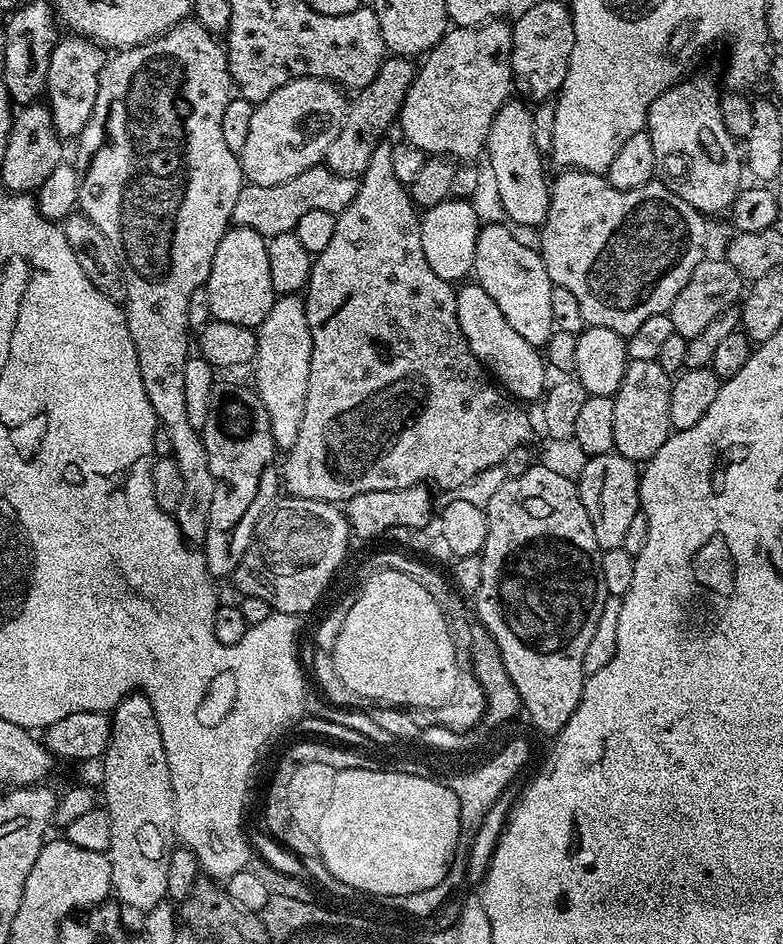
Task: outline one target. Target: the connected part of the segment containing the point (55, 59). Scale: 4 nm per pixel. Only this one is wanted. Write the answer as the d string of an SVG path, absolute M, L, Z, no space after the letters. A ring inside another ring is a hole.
M68 34L65 38L57 39L54 50L50 54L50 70L46 74L46 104L52 113L52 125L61 138L79 137L80 132L90 122L90 114L94 114L94 101L98 98L98 82L106 63L105 49L94 40L81 34Z

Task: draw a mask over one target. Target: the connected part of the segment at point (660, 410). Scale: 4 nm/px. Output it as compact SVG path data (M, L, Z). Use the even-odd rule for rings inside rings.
M629 360L614 402L614 450L628 460L647 462L667 442L674 429L670 422L673 377L657 360Z

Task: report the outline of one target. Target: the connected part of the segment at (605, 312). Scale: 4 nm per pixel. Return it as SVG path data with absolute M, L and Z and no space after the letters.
M570 168L559 174L561 176L557 180L555 177L551 181L548 213L538 232L540 235L538 251L546 266L546 274L550 274L555 287L565 288L570 290L570 294L574 294L578 306L582 309L585 325L614 330L614 334L627 338L630 334L634 334L634 330L638 330L638 326L642 326L642 322L654 318L654 314L668 313L674 298L678 298L682 286L686 286L686 282L690 282L690 274L694 274L694 266L698 266L698 262L706 259L704 247L708 244L708 228L704 225L705 217L686 202L682 202L682 198L678 198L678 194L674 194L666 185L659 182L638 186L638 190L614 190L614 186L610 186L607 175L599 172L583 172L580 168Z

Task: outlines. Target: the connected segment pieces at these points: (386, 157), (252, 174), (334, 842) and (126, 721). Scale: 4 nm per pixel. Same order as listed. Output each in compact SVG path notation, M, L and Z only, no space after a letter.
M383 142L383 143L381 143L381 144L379 144L379 145L378 145L378 146L376 146L376 147L375 147L375 149L374 149L374 152L373 152L373 154L372 154L372 155L371 155L371 157L370 157L370 162L369 162L369 165L368 165L368 166L366 166L366 168L365 168L365 170L364 170L364 173L363 173L363 175L361 175L361 176L360 176L360 177L359 177L359 180L358 180L358 187L357 187L357 190L356 190L356 193L355 193L355 194L354 194L354 198L353 198L353 199L352 199L352 201L351 201L351 202L350 202L350 206L346 206L346 210L342 210L342 211L341 211L341 212L339 212L339 213L338 213L338 215L337 215L337 218L336 218L336 225L335 225L335 226L334 226L334 235L333 235L333 236L332 236L332 237L331 237L331 238L330 238L330 242L329 242L329 243L328 243L328 244L327 244L327 245L326 245L326 250L322 250L322 251L321 251L321 252L318 252L318 253L315 253L315 256L314 256L314 259L313 259L313 261L312 261L312 273L311 273L311 274L310 274L310 278L309 278L309 279L308 279L308 287L307 287L307 289L306 289L306 295L305 295L305 296L304 296L304 297L303 297L303 302L304 302L304 309L305 309L305 310L306 310L306 318L307 318L307 319L308 319L308 325L309 325L309 326L310 326L310 338L311 338L311 339L312 339L312 353L311 353L311 354L310 354L310 382L309 382L309 383L308 383L308 385L307 385L307 386L306 386L306 410L302 410L302 426L298 426L298 438L294 438L294 446L293 446L293 447L292 447L292 448L290 448L290 449L287 449L287 452L286 452L286 456L288 456L288 461L286 461L286 462L285 462L285 464L284 464L284 461L283 461L283 464L282 464L282 484L283 484L283 487L284 487L284 484L285 484L285 486L286 486L286 487L288 487L288 492L287 492L287 495L288 495L288 496L289 496L289 497L293 497L293 496L297 496L297 497L298 497L298 498L306 498L306 499L307 499L307 500L327 500L327 501L329 501L329 502L347 502L347 500L349 500L349 499L350 499L350 498L354 498L354 497L355 497L355 496L357 496L357 495L358 495L358 494L370 494L370 493L371 493L371 492L373 492L373 491L374 491L374 490L398 490L398 489L399 489L399 488L415 488L415 487L417 487L417 485L419 485L419 484L420 484L420 483L421 483L421 482L428 482L428 481L424 481L424 480L433 480L433 482L434 482L434 483L436 483L436 484L437 484L437 486L438 486L438 487L440 487L440 488L452 488L452 490L458 490L458 489L460 489L460 487L462 487L462 485L464 485L464 484L469 484L469 483L470 483L470 481L472 481L472 479L474 479L474 477L475 477L475 476L479 476L479 475L480 475L480 473L481 473L481 472L485 472L485 471L486 471L486 470L490 470L490 469L491 469L491 468L495 468L495 467L497 467L497 466L500 466L500 465L503 465L503 462L504 462L504 459L505 459L505 458L506 458L506 454L510 454L510 450L518 450L518 449L519 449L519 448L522 448L522 447L525 447L525 445L527 445L527 444L528 444L528 443L529 443L529 441L528 441L528 439L530 439L530 438L531 438L531 436L532 436L532 420L531 420L531 418L530 418L530 417L528 417L528 416L527 416L527 414L526 414L526 413L524 413L524 412L523 412L523 410L522 410L522 409L520 409L520 408L523 408L523 407L521 407L521 405L520 405L520 404L519 404L519 403L517 403L517 401L516 401L516 400L515 400L515 399L512 399L512 398L509 398L509 397L508 397L508 396L507 396L507 395L505 395L505 393L504 393L504 392L503 392L503 391L501 391L501 389L500 389L500 388L499 388L499 387L497 387L497 385L496 385L496 384L495 384L495 383L493 383L493 381L492 381L492 380L491 380L491 379L490 379L490 376L489 376L489 373L488 373L488 372L487 372L487 371L486 371L486 369L485 369L485 367L484 367L484 365L483 365L483 364L481 364L481 362L480 362L480 360L479 360L479 359L478 359L478 357L477 357L477 356L475 356L475 355L474 355L474 354L473 354L473 352L472 352L472 351L471 351L471 350L470 350L470 346L469 346L469 345L468 345L468 343L467 343L467 342L466 342L466 338L465 338L465 337L464 337L464 335L463 335L463 334L462 334L462 330L461 330L461 329L460 329L460 327L459 327L459 326L458 326L458 314L457 314L457 313L456 313L456 288L455 288L455 287L453 287L453 285L452 285L452 284L451 284L451 283L449 283L449 281L446 281L446 280L443 280L443 279L442 279L442 278L440 278L440 277L439 277L439 276L438 276L438 275L436 275L436 274L434 274L434 271L432 271L432 270L430 270L430 265L429 265L429 263L428 263L428 262L426 262L426 257L425 257L425 251L423 251L423 250L422 250L422 234L421 234L421 233L420 233L420 221L421 221L421 217L420 217L420 216L419 216L419 215L418 215L418 209L417 209L417 207L416 207L416 205L415 205L415 204L413 204L413 202L412 202L412 197L411 197L411 195L410 195L410 192L409 192L409 189L408 189L408 188L407 188L407 187L406 187L406 185L404 185L404 184L403 184L403 183L402 183L402 182L398 182L398 177L397 177L397 176L395 176L395 174L394 174L394 158L393 158L393 157L392 157L392 144L391 144L391 143L388 143L388 142Z
M307 76L286 82L270 98L259 101L252 109L246 146L238 153L245 181L258 186L278 186L278 182L298 178L302 170L317 167L326 150L330 150L330 142L338 138L338 130L342 130L349 105L343 95L332 81Z
M409 770L405 776L376 776L376 772L344 772L340 780L336 780L336 796L332 796L332 804L328 807L328 816L324 816L324 828L320 828L320 844L324 844L324 857L319 863L324 864L334 878L342 882L355 882L361 886L371 886L376 892L411 892L430 890L430 886L438 886L451 866L452 855L460 833L460 815L458 814L458 798L447 783L439 784L428 776L416 776Z
M132 692L128 696L125 696L124 700L110 712L110 719L112 721L112 737L108 743L108 749L105 750L102 757L102 765L104 764L104 792L102 788L102 804L103 807L107 808L110 814L110 846L108 847L106 855L110 862L112 892L114 893L115 899L119 901L125 909L133 908L134 911L140 912L139 914L148 914L151 913L154 906L165 903L166 897L168 896L170 862L174 855L172 840L174 844L174 825L176 823L176 799L174 798L174 790L172 789L170 766L166 760L166 750L162 746L162 730L158 730L158 718L154 714L154 706L150 706L150 702L144 697L143 692Z

